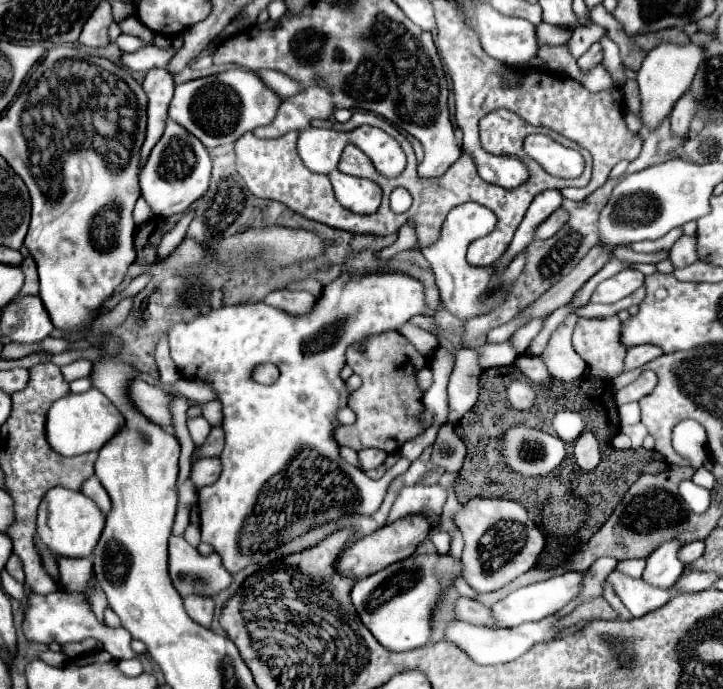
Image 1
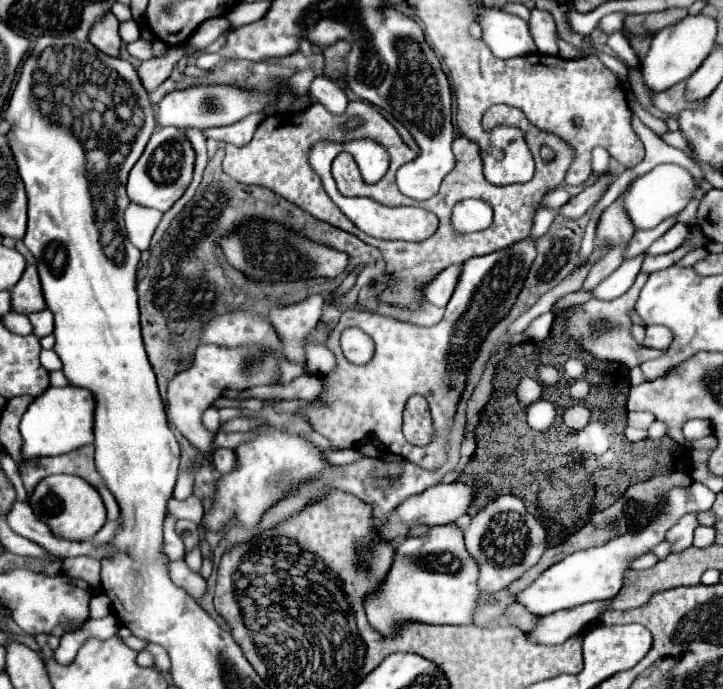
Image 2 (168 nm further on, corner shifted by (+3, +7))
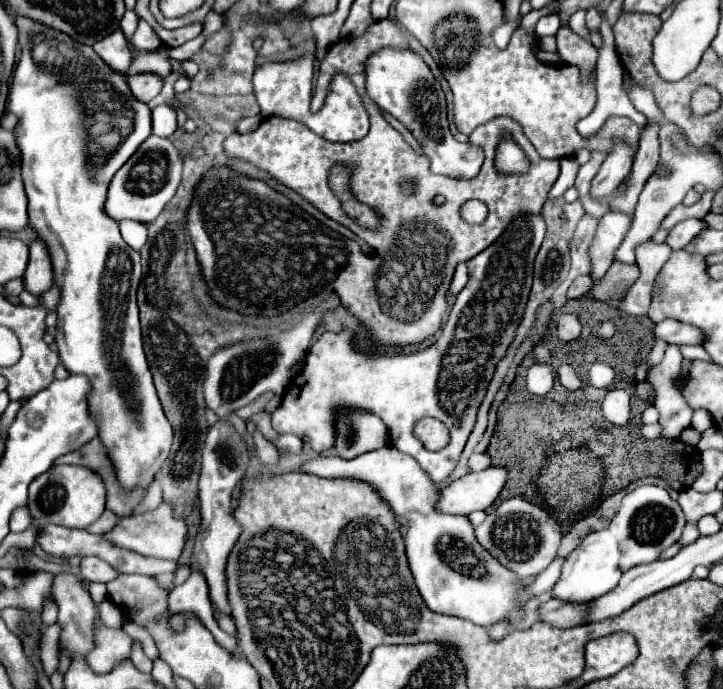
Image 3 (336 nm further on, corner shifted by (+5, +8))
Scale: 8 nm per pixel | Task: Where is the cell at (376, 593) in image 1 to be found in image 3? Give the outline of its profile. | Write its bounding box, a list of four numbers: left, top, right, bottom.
[302,446,522,628]

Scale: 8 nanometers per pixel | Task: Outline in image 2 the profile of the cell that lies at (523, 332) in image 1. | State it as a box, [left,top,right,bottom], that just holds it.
[594,255,644,299]

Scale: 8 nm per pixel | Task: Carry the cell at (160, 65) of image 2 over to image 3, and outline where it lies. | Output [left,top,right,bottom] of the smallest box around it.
[128,72,164,102]

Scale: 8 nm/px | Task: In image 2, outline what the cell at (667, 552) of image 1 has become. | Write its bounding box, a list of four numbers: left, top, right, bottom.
[666,513,698,553]

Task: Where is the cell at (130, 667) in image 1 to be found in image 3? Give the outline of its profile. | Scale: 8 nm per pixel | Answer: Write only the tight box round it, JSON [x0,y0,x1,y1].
[130,640,152,672]

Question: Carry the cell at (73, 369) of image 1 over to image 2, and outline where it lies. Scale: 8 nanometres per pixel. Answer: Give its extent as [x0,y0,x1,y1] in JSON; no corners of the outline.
[40,351,60,371]

